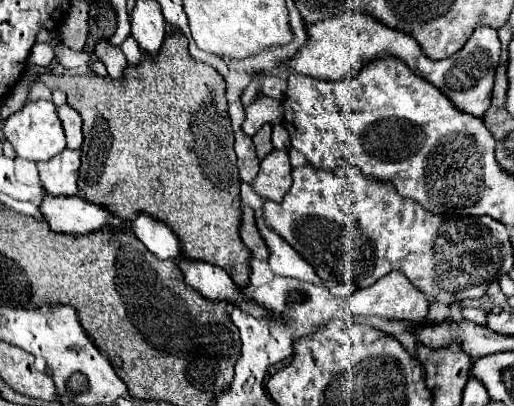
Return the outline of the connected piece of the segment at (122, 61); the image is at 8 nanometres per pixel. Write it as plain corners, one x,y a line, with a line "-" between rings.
101,37
101,39
95,43
93,53
95,53
95,55
99,57
99,61
107,67
109,77
119,79
119,77
123,75
123,69
125,69
125,65
127,65
127,59
125,59
125,55
123,55
123,51
121,51
119,47
111,45
109,39

